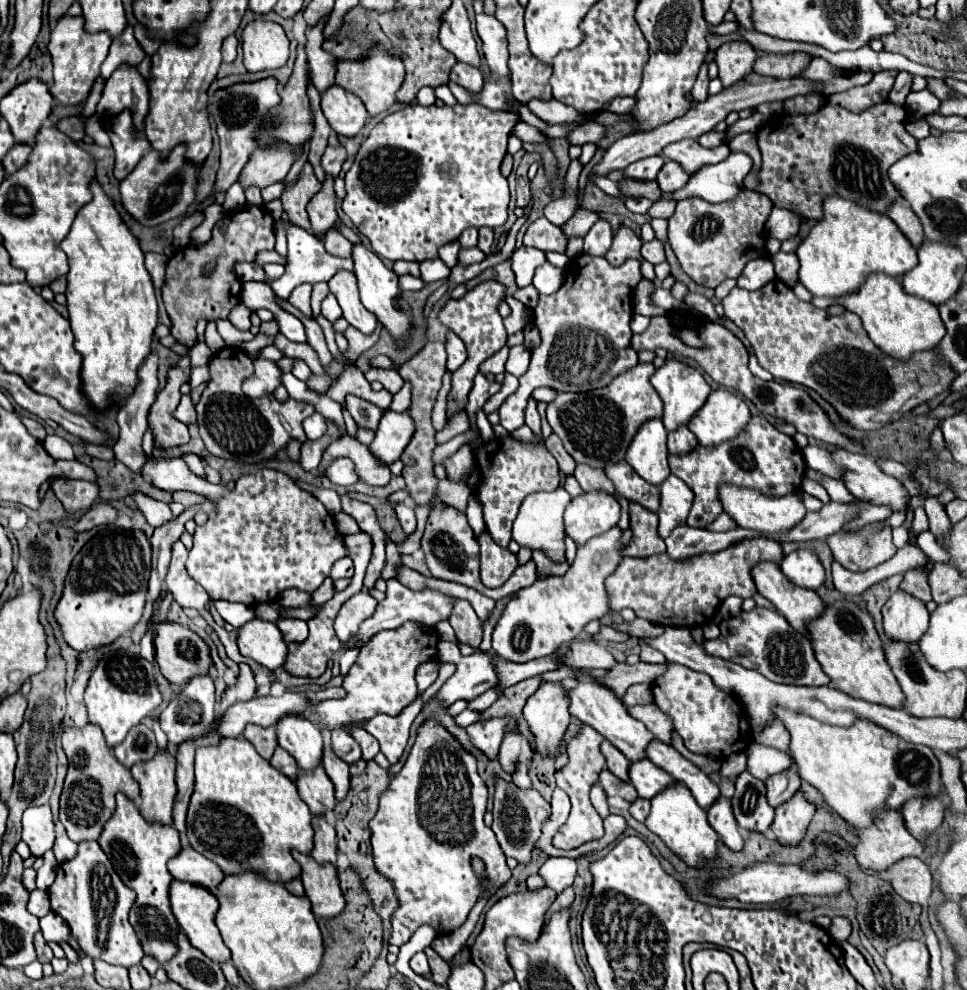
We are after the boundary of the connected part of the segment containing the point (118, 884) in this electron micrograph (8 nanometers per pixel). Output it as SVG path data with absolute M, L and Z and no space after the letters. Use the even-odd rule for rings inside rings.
M82 841L76 855L56 867L56 881L48 887L52 911L68 923L86 957L132 967L144 957L140 941L128 923L128 911L136 895L120 881L112 861L98 845L98 841Z

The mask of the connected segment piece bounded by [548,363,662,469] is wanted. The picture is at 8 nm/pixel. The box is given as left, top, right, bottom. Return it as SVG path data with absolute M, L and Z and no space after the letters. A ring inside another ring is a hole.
M638 363L602 389L586 393L558 393L558 397L548 405L548 423L576 463L604 469L612 463L624 461L626 447L634 439L640 425L662 417L662 401L650 385L654 371L652 363Z

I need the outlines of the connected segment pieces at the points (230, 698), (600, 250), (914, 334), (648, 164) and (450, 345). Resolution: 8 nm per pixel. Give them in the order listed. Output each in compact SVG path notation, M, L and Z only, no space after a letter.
M246 663L239 664L239 676L238 681L234 687L228 687L224 691L224 695L221 698L221 713L224 713L228 707L232 707L232 703L238 703L238 701L248 701L252 699L256 693L256 682L252 669L246 665Z
M596 221L588 235L584 237L584 253L588 255L606 255L614 239L612 225L608 221Z
M884 273L870 275L858 293L848 295L846 299L836 299L836 303L860 315L864 329L868 331L874 345L896 361L908 361L918 351L934 349L946 333L938 307L932 307L932 303L924 303L924 299L910 297L908 293L904 293L898 279Z
M652 155L648 159L640 159L636 163L630 163L624 171L614 171L612 181L620 181L622 175L628 175L632 179L656 179L656 173L660 171L660 167L664 165L664 157L662 155Z
M452 331L446 333L446 353L448 353L448 369L456 371L464 359L466 359L466 347L462 343L462 339L458 339Z

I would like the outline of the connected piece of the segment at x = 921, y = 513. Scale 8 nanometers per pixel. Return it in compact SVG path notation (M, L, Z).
M920 505L920 507L916 507L914 521L912 521L912 529L914 529L914 533L916 533L916 535L918 535L920 531L928 529L928 517L926 517L926 511L924 511L924 507L922 507L922 505Z

